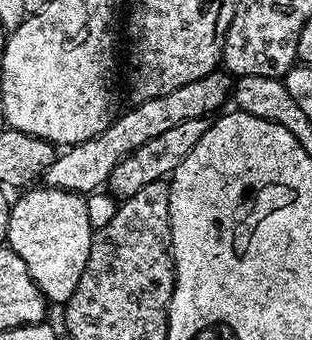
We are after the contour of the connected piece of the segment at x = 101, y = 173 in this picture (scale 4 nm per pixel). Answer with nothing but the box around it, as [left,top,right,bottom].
[44,68,234,196]

